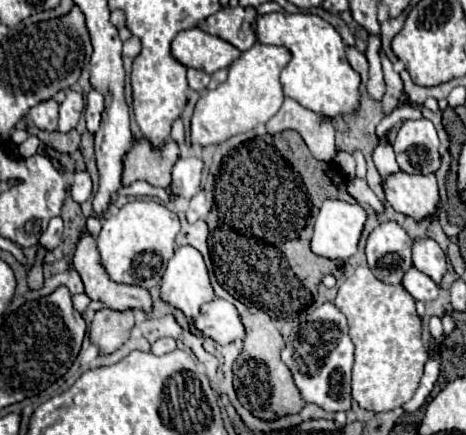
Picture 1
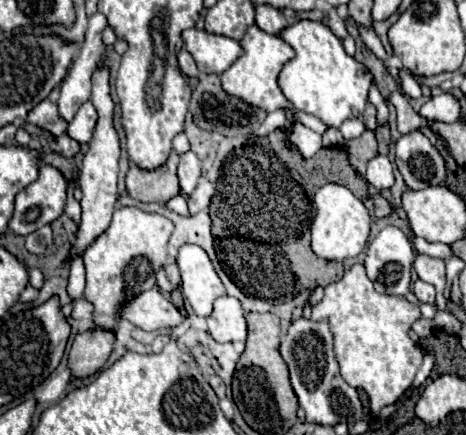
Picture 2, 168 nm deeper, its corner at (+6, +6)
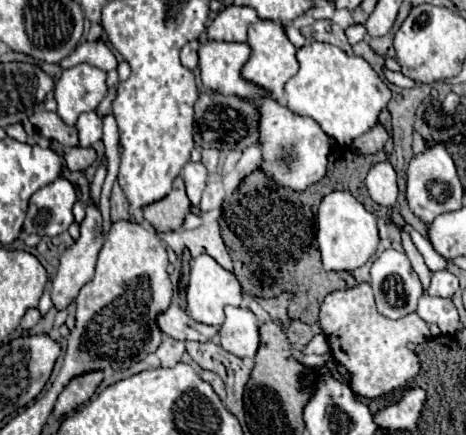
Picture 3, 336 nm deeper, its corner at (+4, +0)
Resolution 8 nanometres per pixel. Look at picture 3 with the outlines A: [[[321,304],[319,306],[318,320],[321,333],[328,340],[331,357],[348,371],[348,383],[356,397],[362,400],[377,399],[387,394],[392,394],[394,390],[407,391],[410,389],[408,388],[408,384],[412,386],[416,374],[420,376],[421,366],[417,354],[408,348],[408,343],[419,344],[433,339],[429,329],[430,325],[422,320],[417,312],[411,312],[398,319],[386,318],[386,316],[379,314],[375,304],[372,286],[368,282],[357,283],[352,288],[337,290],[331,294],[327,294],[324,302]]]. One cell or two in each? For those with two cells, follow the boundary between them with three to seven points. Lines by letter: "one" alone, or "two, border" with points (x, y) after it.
A: one

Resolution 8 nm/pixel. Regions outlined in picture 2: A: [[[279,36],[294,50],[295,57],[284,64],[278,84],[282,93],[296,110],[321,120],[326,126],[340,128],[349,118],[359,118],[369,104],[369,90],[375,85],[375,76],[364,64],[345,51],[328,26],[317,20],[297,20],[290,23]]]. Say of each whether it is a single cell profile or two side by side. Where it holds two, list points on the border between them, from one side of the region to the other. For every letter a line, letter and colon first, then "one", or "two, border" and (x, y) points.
A: one

